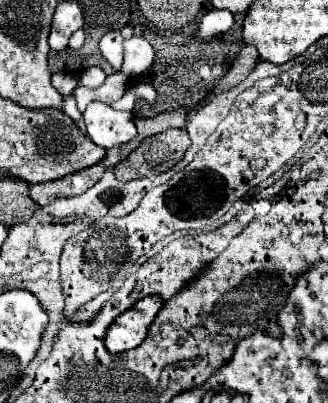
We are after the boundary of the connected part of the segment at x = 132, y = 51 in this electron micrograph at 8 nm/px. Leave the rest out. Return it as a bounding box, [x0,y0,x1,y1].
[122,37,154,77]

